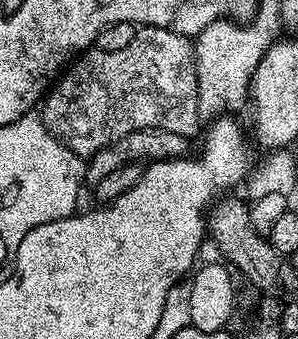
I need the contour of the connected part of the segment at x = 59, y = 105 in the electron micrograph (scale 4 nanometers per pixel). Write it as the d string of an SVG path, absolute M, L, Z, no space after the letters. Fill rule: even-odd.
M141 26L137 28L135 38L131 38L130 44L123 46L123 50L108 52L98 47L86 50L56 77L55 83L43 97L39 115L51 135L82 158L95 155L107 145L123 138L123 134L131 134L135 130L158 128L171 130L171 134L196 137L196 132L202 131L203 117L197 112L194 45L190 37L181 36L172 29Z

